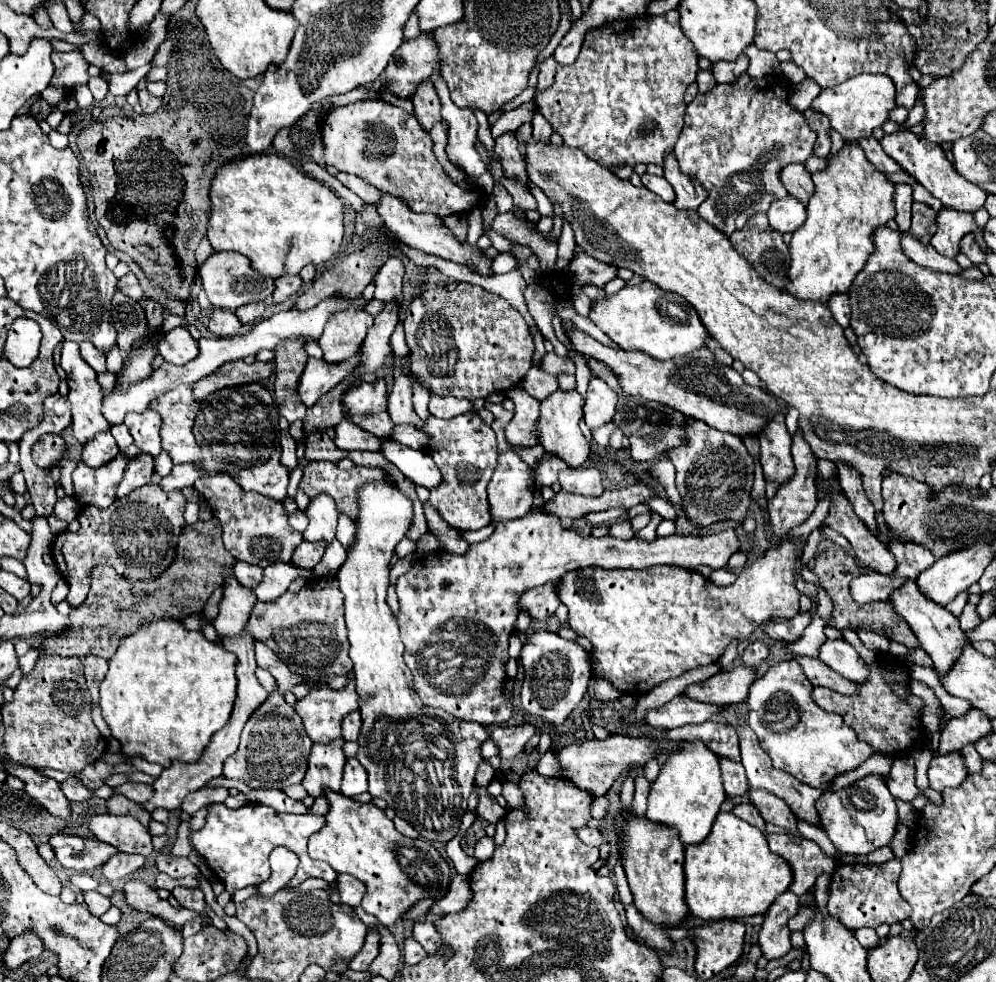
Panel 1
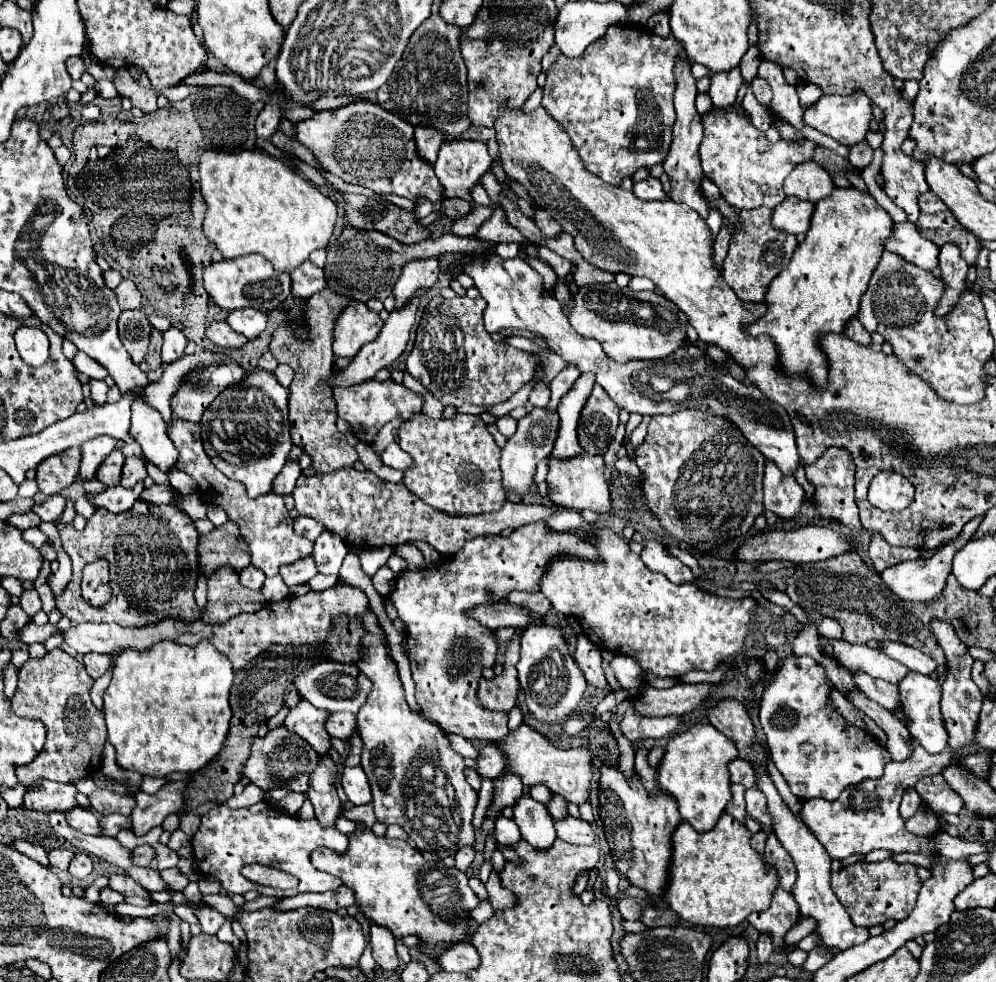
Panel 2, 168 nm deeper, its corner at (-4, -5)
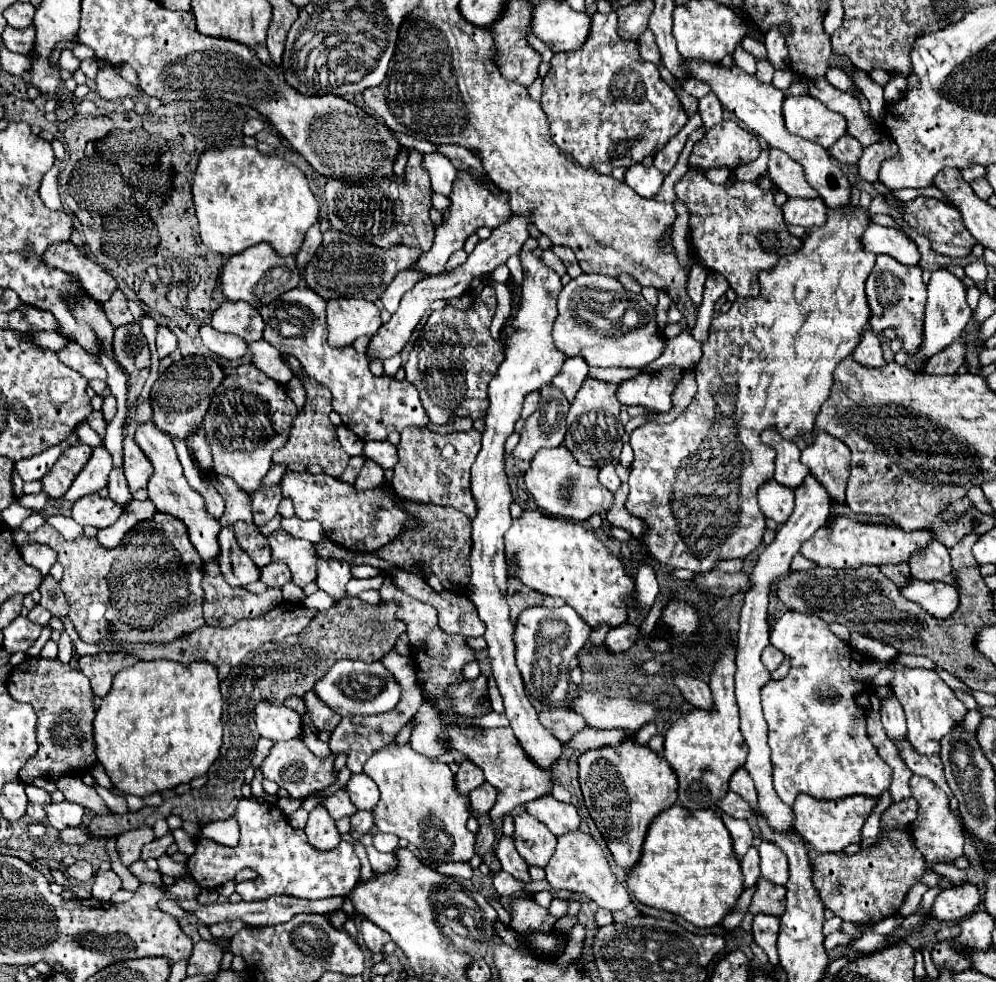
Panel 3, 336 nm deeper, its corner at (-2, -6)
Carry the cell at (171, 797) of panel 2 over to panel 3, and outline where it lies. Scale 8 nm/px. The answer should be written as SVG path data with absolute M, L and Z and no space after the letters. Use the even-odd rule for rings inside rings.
M141 825L133 831L125 831L117 837L117 851L121 855L121 861L123 865L131 865L133 861L139 859L141 855L141 849L145 843L153 841L155 835L153 835L153 829L149 825Z

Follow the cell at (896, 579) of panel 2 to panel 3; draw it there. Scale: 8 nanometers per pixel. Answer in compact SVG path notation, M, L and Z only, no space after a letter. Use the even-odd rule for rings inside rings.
M911 577L901 587L901 593L909 601L915 601L923 609L927 609L937 619L947 619L959 605L959 595L955 587L941 581L919 581Z

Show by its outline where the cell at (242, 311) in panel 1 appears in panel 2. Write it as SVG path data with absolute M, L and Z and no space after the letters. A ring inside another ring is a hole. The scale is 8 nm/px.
M243 308L243 310L229 312L229 316L227 316L225 322L235 332L239 332L245 338L253 340L253 338L257 338L265 330L265 326L267 326L267 314L261 312L261 310L255 310L255 308Z

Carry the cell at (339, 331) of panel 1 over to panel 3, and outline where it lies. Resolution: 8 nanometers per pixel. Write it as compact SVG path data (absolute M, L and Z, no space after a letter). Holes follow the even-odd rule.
M333 299L327 301L329 345L343 349L363 335L375 335L381 327L379 309L371 301Z

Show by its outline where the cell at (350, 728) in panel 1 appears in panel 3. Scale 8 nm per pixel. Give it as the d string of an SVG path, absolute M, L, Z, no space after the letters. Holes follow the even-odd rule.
M309 691L309 693L305 693L305 705L307 705L307 709L309 709L309 713L311 713L311 721L313 721L313 725L319 729L319 731L333 731L337 725L339 725L339 721L341 721L341 715L337 715L335 711L331 711L329 707L325 707L325 703L321 703L319 699L317 699L317 695L313 695L313 691Z

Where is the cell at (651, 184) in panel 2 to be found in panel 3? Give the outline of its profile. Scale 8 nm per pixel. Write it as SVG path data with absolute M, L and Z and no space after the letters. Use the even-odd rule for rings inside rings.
M641 163L637 167L631 167L627 169L627 175L625 175L625 183L635 191L639 193L641 197L645 199L653 199L657 195L657 191L661 189L663 185L663 173L657 171L653 165L651 167L643 167Z

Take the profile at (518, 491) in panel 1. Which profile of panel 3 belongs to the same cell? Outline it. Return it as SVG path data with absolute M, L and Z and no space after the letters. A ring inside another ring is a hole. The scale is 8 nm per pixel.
M545 385L541 389L539 409L531 417L525 419L525 427L521 431L521 441L513 449L513 457L517 461L531 461L539 449L561 445L565 439L565 415L567 415L567 411L569 411L569 403L567 403L567 399L561 399L561 391L557 391L553 385Z

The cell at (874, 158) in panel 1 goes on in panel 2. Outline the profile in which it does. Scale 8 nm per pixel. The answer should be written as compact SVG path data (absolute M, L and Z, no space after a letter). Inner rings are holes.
M863 140L863 142L859 142L859 144L855 144L855 146L849 148L849 156L847 156L847 160L849 160L851 166L863 170L865 166L869 166L869 162L871 162L871 154L873 154L871 146Z

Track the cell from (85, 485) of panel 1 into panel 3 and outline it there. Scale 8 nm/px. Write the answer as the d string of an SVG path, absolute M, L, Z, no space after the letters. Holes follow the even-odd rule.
M124 437L123 440L123 470L131 493L147 487L149 475L151 475L151 463L143 455L143 451L137 447L137 443L131 437Z

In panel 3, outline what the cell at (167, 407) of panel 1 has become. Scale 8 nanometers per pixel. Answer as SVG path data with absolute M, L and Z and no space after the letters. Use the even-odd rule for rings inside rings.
M277 529L267 539L271 545L273 561L283 561L289 565L295 585L305 587L307 583L315 581L317 553L315 553L315 545L311 541L295 539L285 529Z

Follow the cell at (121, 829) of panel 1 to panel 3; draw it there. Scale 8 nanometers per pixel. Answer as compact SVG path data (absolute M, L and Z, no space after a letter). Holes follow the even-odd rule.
M63 801L63 803L49 803L49 807L45 811L47 811L49 823L55 829L63 831L63 829L69 829L69 827L79 827L81 821L83 821L83 811L85 809L77 803Z

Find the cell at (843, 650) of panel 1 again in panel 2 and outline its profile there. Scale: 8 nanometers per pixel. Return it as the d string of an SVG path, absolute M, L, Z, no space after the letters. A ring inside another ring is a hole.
M853 672L853 680L855 684L859 686L859 690L871 698L873 702L881 704L883 708L895 712L901 704L899 700L899 686L897 684L891 684L891 682L885 682L885 680L877 680L877 678L871 678L869 674L865 672Z

